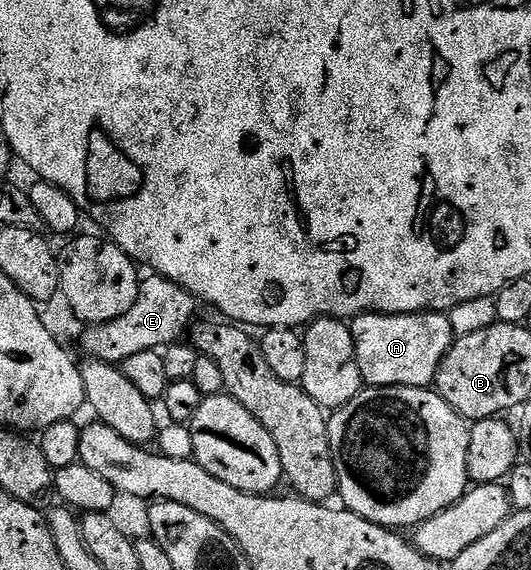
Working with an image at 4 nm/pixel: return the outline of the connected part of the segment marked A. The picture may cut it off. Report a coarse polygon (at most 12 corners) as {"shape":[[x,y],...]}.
{"shape":[[442,312],[349,323],[366,386],[426,388],[456,337]]}

